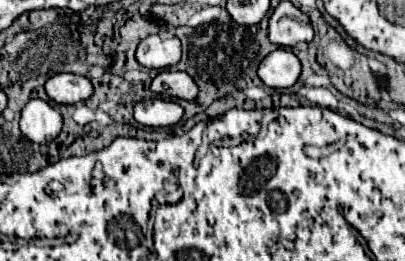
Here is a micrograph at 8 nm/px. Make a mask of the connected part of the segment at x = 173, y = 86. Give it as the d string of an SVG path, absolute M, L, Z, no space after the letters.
M165 70L159 72L153 78L151 90L161 94L161 96L169 96L169 98L183 98L183 100L195 100L197 98L197 84L195 80L187 74L187 72L173 72L173 70Z

